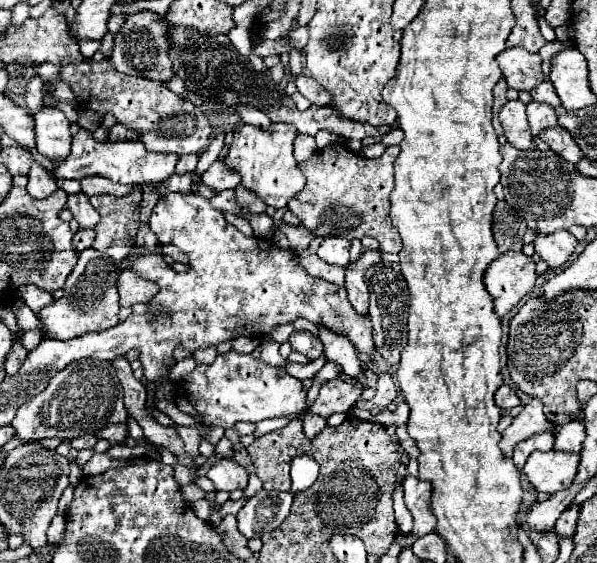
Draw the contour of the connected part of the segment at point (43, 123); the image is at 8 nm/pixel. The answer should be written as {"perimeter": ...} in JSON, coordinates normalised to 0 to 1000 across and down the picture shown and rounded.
{"perimeter":[[[69,190],[59,208],[59,243],[62,243],[62,268],[89,286],[102,286],[119,268],[119,233],[112,208],[89,190]]]}

